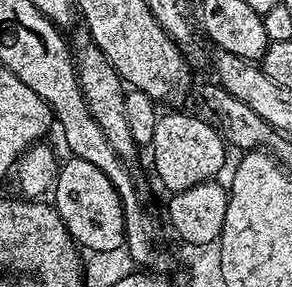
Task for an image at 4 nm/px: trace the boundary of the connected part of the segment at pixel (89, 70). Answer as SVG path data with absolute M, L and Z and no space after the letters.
M80 30L76 37L71 37L70 44L74 49L76 77L80 83L82 94L86 98L86 106L90 110L90 114L94 114L94 122L98 122L98 126L102 126L102 134L106 134L106 142L110 142L110 146L114 146L114 154L118 154L118 158L125 164L135 165L138 146L134 142L134 138L130 138L130 122L126 122L126 106L124 105L126 85L124 81L106 58L106 54L102 54L102 50L98 50L98 46L90 38L88 31Z

